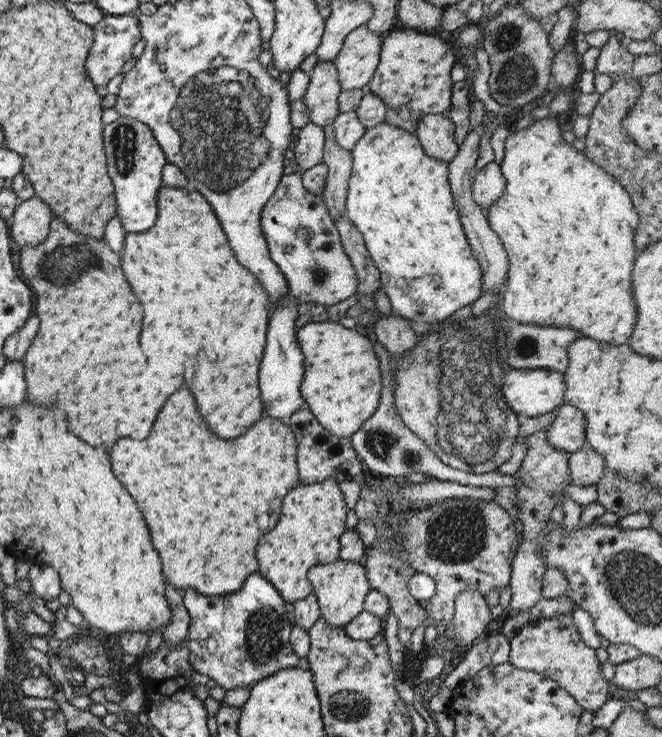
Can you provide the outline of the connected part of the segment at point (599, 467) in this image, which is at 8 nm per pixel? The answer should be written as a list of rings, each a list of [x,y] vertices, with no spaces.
[[[586,447],[568,456],[569,482],[573,486],[592,486],[605,474],[603,460]]]

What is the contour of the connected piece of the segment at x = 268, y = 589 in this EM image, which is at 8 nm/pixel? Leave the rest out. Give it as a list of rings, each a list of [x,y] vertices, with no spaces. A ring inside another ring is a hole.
[[[253,572],[231,596],[203,596],[191,588],[182,593],[188,612],[186,632],[189,664],[199,674],[208,676],[226,691],[253,686],[261,678],[281,670],[302,665],[289,642],[293,626],[285,611],[284,600],[271,582]]]

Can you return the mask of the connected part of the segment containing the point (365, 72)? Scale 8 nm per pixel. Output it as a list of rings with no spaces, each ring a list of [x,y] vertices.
[[[367,24],[354,28],[341,43],[339,52],[332,58],[333,66],[335,66],[337,83],[339,88],[343,90],[364,90],[369,80],[372,78],[375,67],[377,67],[379,53],[381,50],[381,41],[383,34],[379,32],[369,32]]]

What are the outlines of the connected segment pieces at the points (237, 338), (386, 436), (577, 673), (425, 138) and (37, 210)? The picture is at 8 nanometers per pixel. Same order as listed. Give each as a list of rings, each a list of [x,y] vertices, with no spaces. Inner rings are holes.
[[[187,185],[181,188],[169,188],[169,186],[161,186],[157,191],[157,213],[156,219],[149,230],[145,232],[126,233],[125,242],[123,242],[123,256],[121,256],[121,272],[125,274],[129,286],[131,286],[131,292],[137,296],[137,300],[141,300],[143,304],[143,322],[141,322],[141,334],[139,334],[139,346],[141,346],[141,352],[145,356],[145,362],[147,366],[159,362],[155,358],[161,358],[161,360],[171,360],[171,358],[177,358],[181,362],[181,378],[183,378],[183,384],[187,386],[187,390],[193,394],[195,398],[195,404],[197,404],[197,410],[205,422],[205,426],[209,428],[209,432],[221,440],[227,440],[227,438],[235,438],[239,434],[243,434],[253,422],[260,420],[259,414],[262,414],[261,404],[259,402],[259,390],[257,390],[257,368],[259,368],[259,362],[261,362],[261,356],[263,356],[263,346],[265,346],[265,322],[267,322],[267,298],[263,298],[263,290],[261,286],[255,284],[255,278],[251,278],[251,274],[247,274],[247,270],[243,270],[237,262],[235,262],[235,256],[231,254],[231,248],[227,242],[226,236],[223,236],[223,230],[220,226],[215,214],[211,210],[208,201],[195,191],[193,188]],[[149,352],[155,352],[149,360],[147,354]]]
[[[377,340],[373,344],[373,350],[378,356],[380,375],[383,377],[378,405],[371,417],[363,422],[361,429],[349,438],[350,446],[361,464],[364,463],[371,473],[382,479],[386,476],[407,476],[413,472],[429,476],[429,478],[458,482],[458,484],[473,486],[474,488],[515,487],[518,484],[513,475],[498,474],[495,471],[485,472],[484,474],[468,474],[443,465],[431,453],[431,450],[428,450],[425,444],[399,420],[397,405],[394,405],[394,378],[392,377],[392,363],[390,362],[389,352],[385,352]]]
[[[552,613],[547,618],[539,618],[534,622],[528,622],[519,628],[509,639],[509,654],[507,663],[511,666],[518,667],[521,670],[531,671],[543,674],[545,678],[555,681],[573,700],[581,706],[582,710],[586,710],[594,714],[596,710],[609,698],[609,681],[601,676],[600,661],[597,659],[596,652],[593,648],[586,646],[571,622],[570,615]]]
[[[425,114],[417,120],[414,135],[423,152],[439,162],[447,162],[457,154],[453,122],[445,114]]]
[[[34,195],[18,202],[13,215],[6,220],[8,236],[17,246],[37,246],[45,240],[52,218],[49,206]]]

